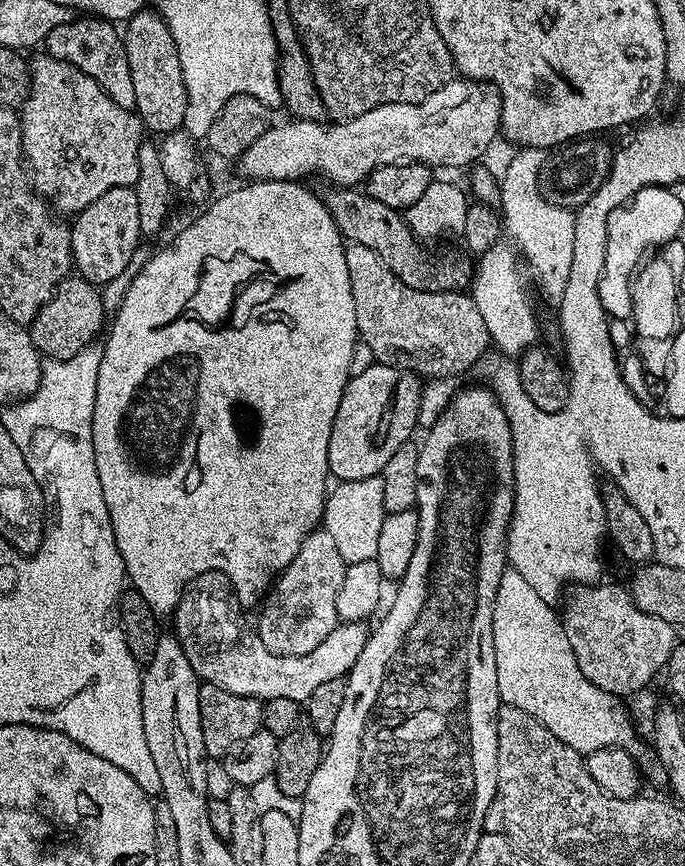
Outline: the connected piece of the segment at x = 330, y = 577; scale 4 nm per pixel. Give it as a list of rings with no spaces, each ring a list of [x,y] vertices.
[[[313,532],[296,559],[279,573],[275,581],[276,608],[280,611],[285,630],[292,632],[292,641],[286,644],[289,652],[313,652],[332,633],[337,623],[336,599],[340,596],[340,588],[342,592],[346,584],[346,564],[344,568],[344,556],[336,541],[338,536],[332,532]]]

